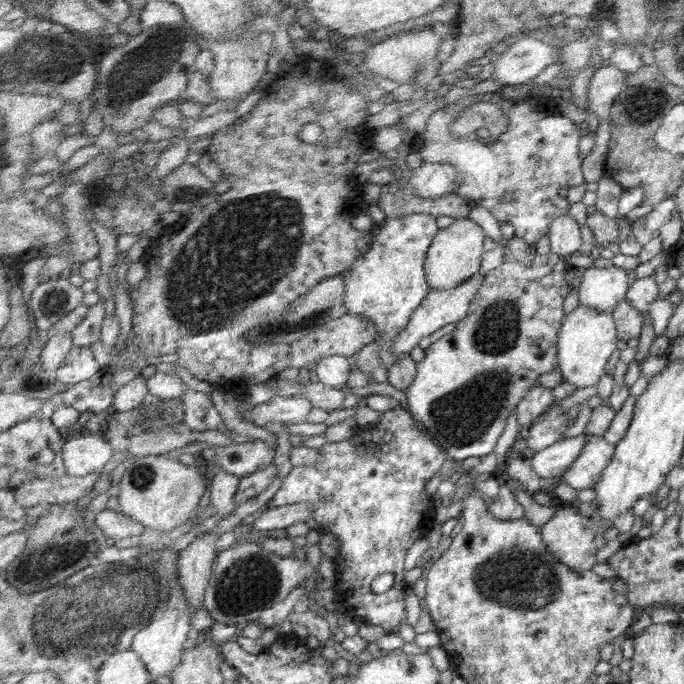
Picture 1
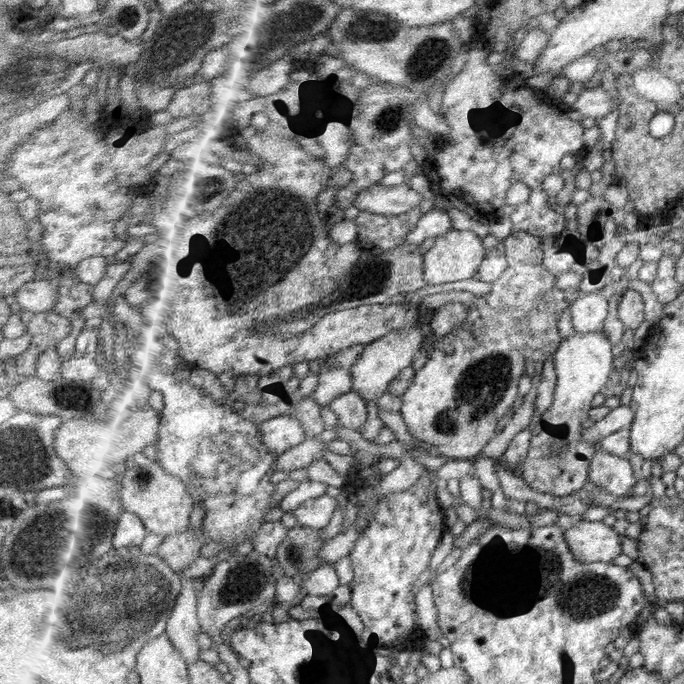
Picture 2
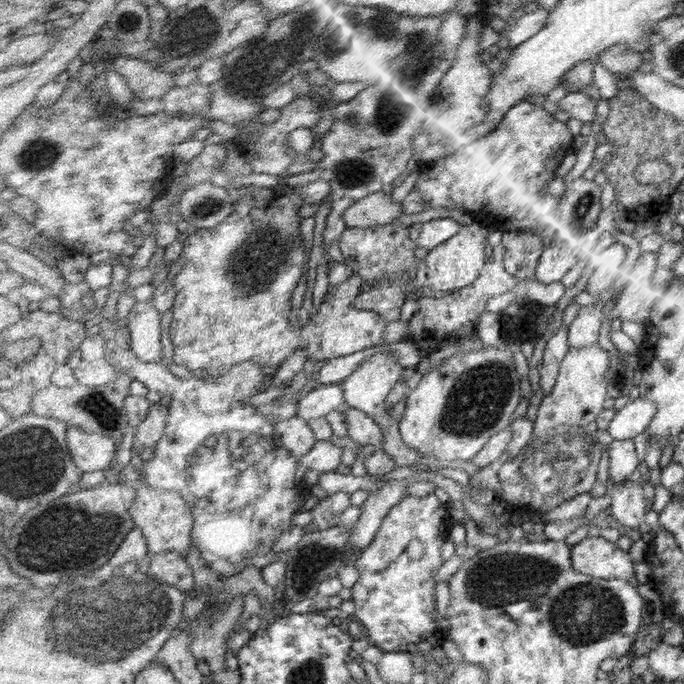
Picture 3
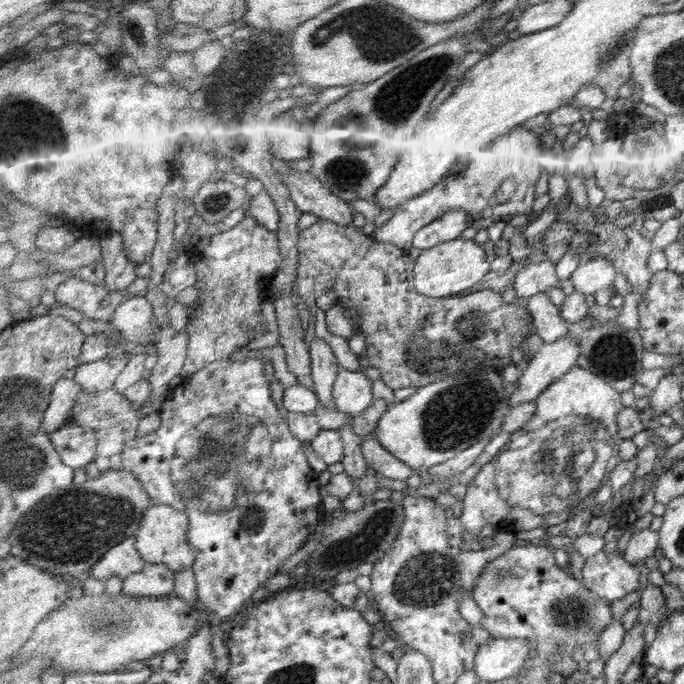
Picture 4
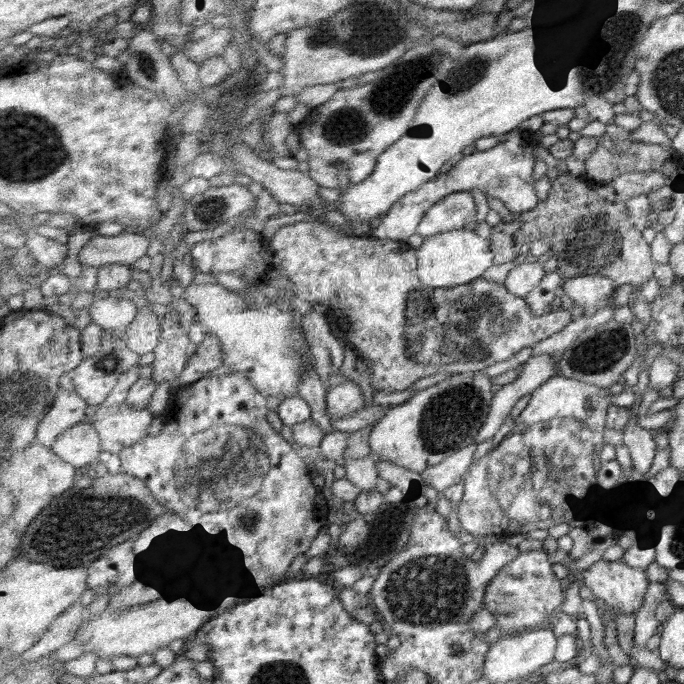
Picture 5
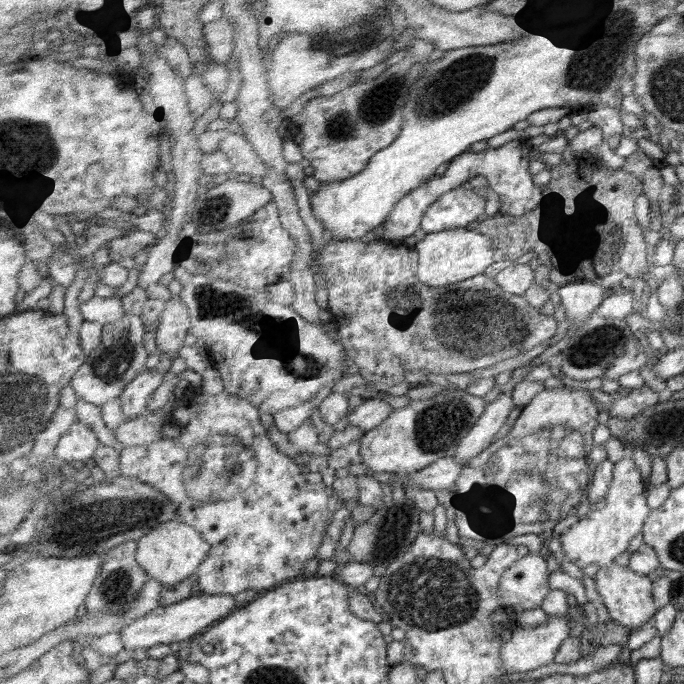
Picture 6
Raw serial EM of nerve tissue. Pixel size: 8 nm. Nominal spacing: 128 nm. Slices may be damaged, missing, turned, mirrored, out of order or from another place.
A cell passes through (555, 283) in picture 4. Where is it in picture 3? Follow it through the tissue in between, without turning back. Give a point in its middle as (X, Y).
(558, 260)

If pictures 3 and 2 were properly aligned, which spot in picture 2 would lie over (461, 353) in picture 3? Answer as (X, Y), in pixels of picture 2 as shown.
(460, 346)

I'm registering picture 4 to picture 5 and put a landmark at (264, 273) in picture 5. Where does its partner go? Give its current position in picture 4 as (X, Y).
(267, 268)

